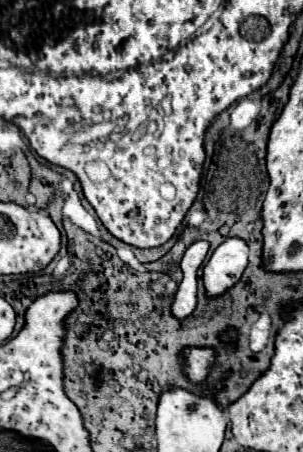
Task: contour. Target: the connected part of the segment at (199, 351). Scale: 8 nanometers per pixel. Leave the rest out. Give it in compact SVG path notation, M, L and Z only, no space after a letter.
M187 348L185 350L185 372L191 382L203 382L209 366L213 362L213 350L211 348Z

